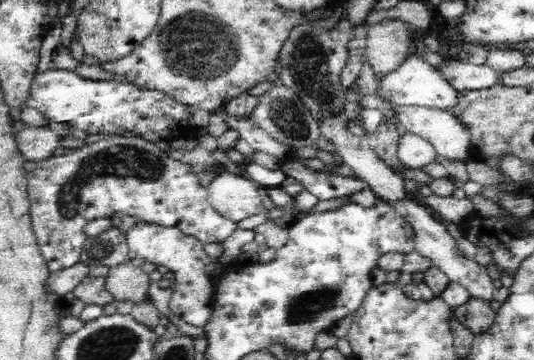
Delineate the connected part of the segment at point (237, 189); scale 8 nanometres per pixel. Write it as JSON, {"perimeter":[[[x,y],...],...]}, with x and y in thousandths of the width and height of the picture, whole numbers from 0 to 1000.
{"perimeter":[[[421,469],[390,517],[390,561],[421,606],[448,617],[493,592],[485,514],[457,481],[440,486]]]}

